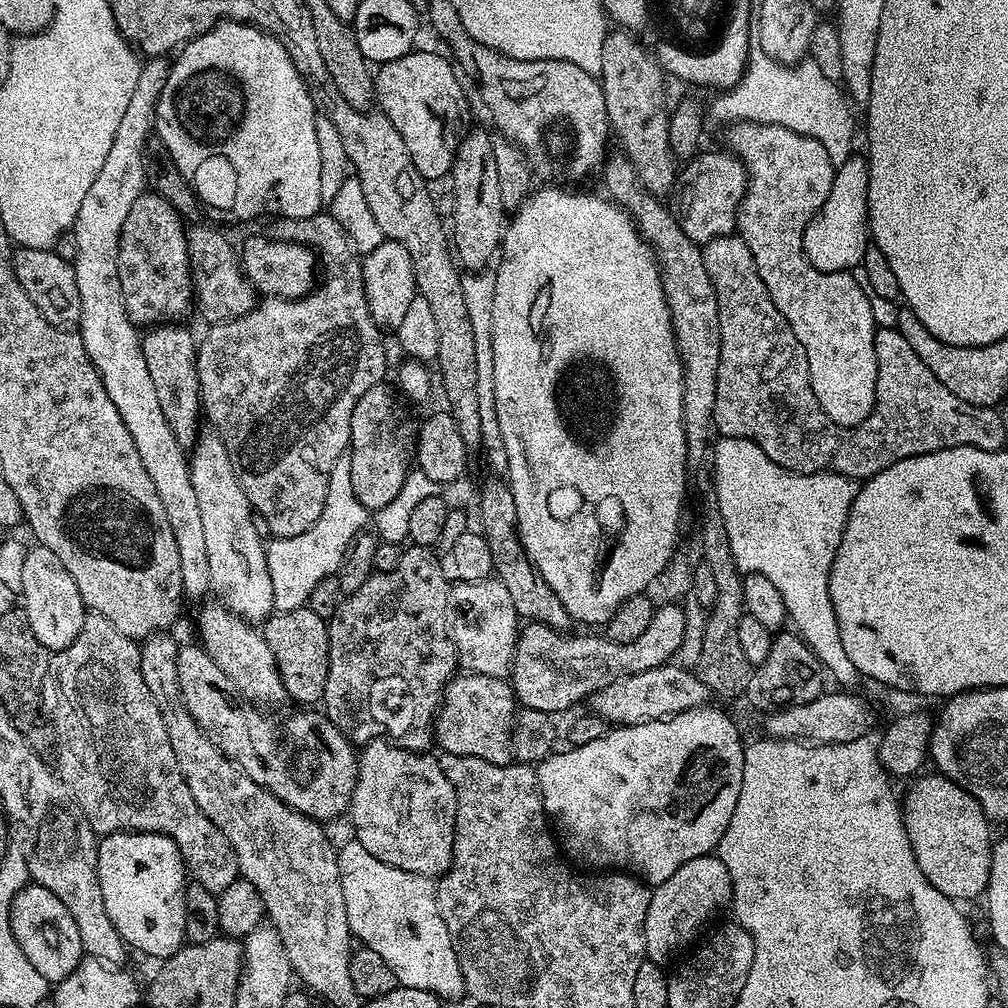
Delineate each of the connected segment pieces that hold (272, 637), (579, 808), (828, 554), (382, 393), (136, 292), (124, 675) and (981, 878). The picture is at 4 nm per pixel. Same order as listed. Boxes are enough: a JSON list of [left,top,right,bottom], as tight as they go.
[[262,606,328,706],[536,707,746,886],[712,437,857,680],[350,382,418,510],[118,190,194,326],[42,615,240,894],[902,774,994,902]]

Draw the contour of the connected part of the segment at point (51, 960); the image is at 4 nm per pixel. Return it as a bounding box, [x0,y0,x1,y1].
[10,882,86,986]

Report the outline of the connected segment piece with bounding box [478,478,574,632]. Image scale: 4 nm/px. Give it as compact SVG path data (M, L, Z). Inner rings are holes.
M488 478L480 488L480 525L479 531L486 538L486 546L490 546L490 558L495 579L506 586L510 599L514 602L514 610L521 621L534 624L545 624L559 632L568 632L574 621L571 614L562 606L558 594L550 590L546 578L534 566L532 559L526 554L524 543L520 540L518 530L518 506L514 506L514 494L507 483L500 478Z

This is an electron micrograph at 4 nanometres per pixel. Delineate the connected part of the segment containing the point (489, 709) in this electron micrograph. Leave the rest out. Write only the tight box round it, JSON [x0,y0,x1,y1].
[434,672,518,764]

